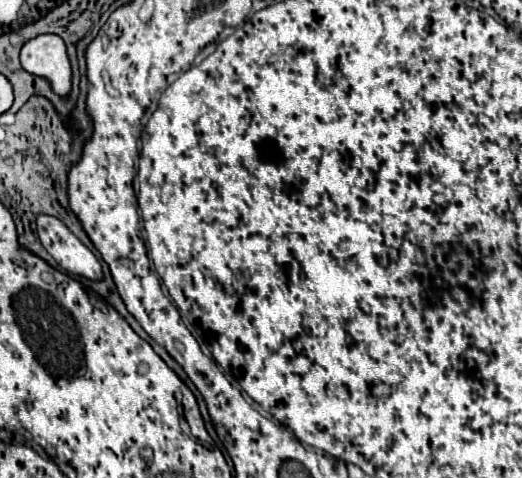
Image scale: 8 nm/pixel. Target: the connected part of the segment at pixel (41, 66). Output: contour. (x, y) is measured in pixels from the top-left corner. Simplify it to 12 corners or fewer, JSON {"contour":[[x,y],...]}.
{"contour":[[56,34],[28,40],[22,68],[46,78],[54,94],[72,90],[66,44]]}

